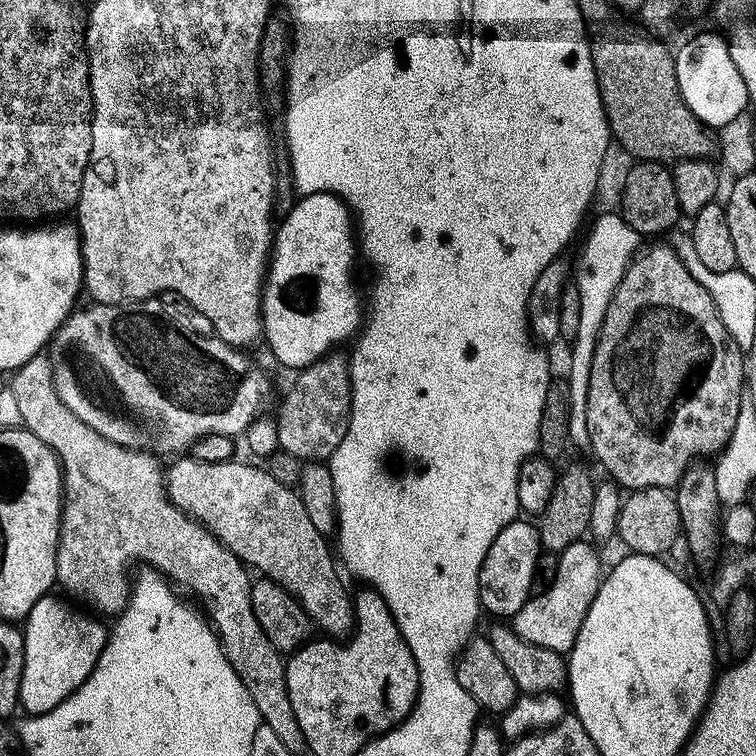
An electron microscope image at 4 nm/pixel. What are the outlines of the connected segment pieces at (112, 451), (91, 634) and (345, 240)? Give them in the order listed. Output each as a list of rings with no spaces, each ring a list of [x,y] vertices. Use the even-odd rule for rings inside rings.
[[[41,354],[30,358],[20,368],[15,369],[11,373],[10,391],[14,394],[14,402],[18,402],[18,414],[20,415],[20,423],[28,431],[34,434],[34,438],[42,438],[42,442],[46,442],[46,446],[50,446],[50,450],[54,450],[54,454],[60,459],[60,472],[64,475],[64,503],[60,509],[60,541],[56,547],[56,584],[59,587],[64,587],[69,592],[69,597],[77,596],[81,600],[81,605],[87,606],[93,613],[101,614],[105,612],[109,618],[115,618],[123,612],[124,607],[128,604],[130,595],[130,576],[128,580],[128,571],[131,570],[132,564],[140,563],[147,566],[149,569],[155,570],[163,574],[173,585],[185,584],[198,599],[204,600],[202,603],[203,611],[206,613],[207,619],[210,621],[216,637],[220,640],[220,645],[224,648],[226,658],[237,674],[242,678],[242,682],[246,686],[250,698],[254,698],[254,706],[258,710],[262,723],[270,726],[270,730],[274,730],[274,734],[278,734],[278,738],[286,745],[286,750],[290,750],[293,754],[300,754],[305,751],[306,745],[304,735],[298,726],[298,718],[294,718],[294,706],[290,706],[290,698],[286,690],[286,674],[284,673],[285,657],[278,650],[274,650],[274,646],[270,646],[270,638],[266,638],[266,634],[262,634],[262,626],[258,626],[258,618],[254,618],[254,610],[250,602],[250,590],[252,589],[252,580],[250,579],[249,569],[245,563],[239,559],[230,549],[227,548],[212,532],[209,532],[199,521],[191,518],[183,508],[176,508],[168,498],[168,493],[165,491],[165,469],[161,466],[161,462],[155,455],[150,452],[140,451],[138,449],[124,448],[122,445],[108,441],[102,434],[96,433],[90,426],[86,426],[86,422],[79,420],[74,413],[68,409],[62,402],[62,398],[58,398],[56,387],[52,381],[52,366],[48,363],[47,355]]]
[[[56,594],[43,596],[30,610],[23,621],[24,673],[20,683],[19,707],[25,708],[29,717],[41,716],[58,706],[94,670],[98,658],[110,635],[109,629],[99,624],[95,615],[71,608],[67,599],[59,600]],[[84,611],[84,612],[79,612]],[[96,619],[96,620],[95,620]]]
[[[310,192],[299,199],[275,229],[272,254],[260,297],[263,339],[268,339],[277,362],[291,370],[299,370],[321,360],[335,349],[332,348],[335,344],[350,339],[352,335],[353,339],[362,328],[360,296],[352,281],[352,259],[356,252],[358,256],[358,244],[354,239],[354,213],[341,197],[332,192]]]

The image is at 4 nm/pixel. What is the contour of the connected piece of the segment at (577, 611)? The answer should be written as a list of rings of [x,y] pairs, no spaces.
[[[581,538],[559,553],[554,582],[540,596],[532,596],[524,603],[522,610],[511,617],[510,626],[518,638],[530,642],[536,648],[554,650],[561,654],[572,651],[578,630],[582,630],[582,622],[598,594],[602,579],[600,558],[586,541]]]

